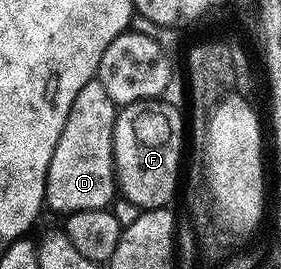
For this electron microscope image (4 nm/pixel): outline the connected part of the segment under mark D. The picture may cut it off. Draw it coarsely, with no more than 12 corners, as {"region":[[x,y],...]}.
{"region":[[99,79],[69,106],[45,204],[70,214],[116,199],[117,105]]}

